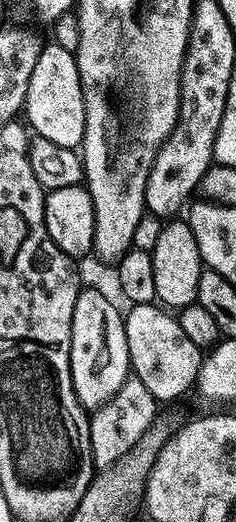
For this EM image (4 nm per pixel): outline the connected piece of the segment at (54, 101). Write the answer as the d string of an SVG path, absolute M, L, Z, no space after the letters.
M51 41L43 44L41 56L34 64L34 73L30 73L30 85L26 93L23 114L28 115L27 126L36 135L46 137L46 141L54 141L54 145L73 149L83 144L86 109L76 56L73 52L62 49L62 45Z

